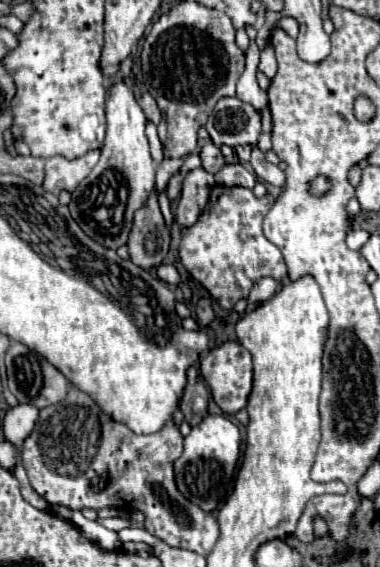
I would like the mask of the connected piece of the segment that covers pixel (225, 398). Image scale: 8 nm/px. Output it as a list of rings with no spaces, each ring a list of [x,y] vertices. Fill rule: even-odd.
[[[226,341],[206,353],[200,361],[200,371],[210,385],[212,397],[216,405],[226,415],[236,415],[240,409],[246,407],[248,395],[252,391],[252,355],[238,343],[238,341]]]

